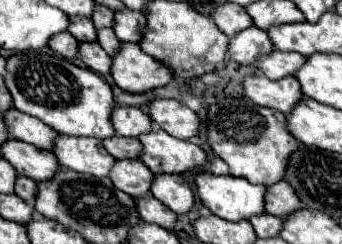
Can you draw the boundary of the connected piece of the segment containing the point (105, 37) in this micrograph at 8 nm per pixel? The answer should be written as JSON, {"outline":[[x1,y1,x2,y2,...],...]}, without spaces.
{"outline":[[103,27,97,31,97,43,107,51,107,55,113,55,113,51,117,51,119,47,119,39,113,35,109,27]]}

